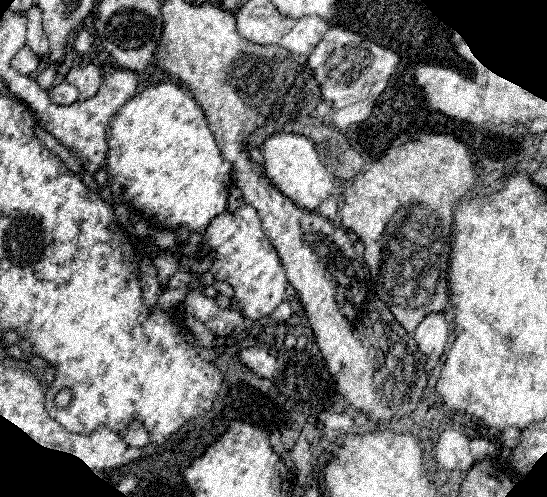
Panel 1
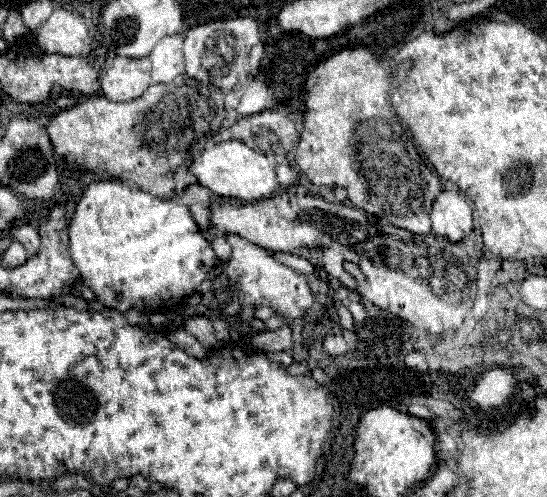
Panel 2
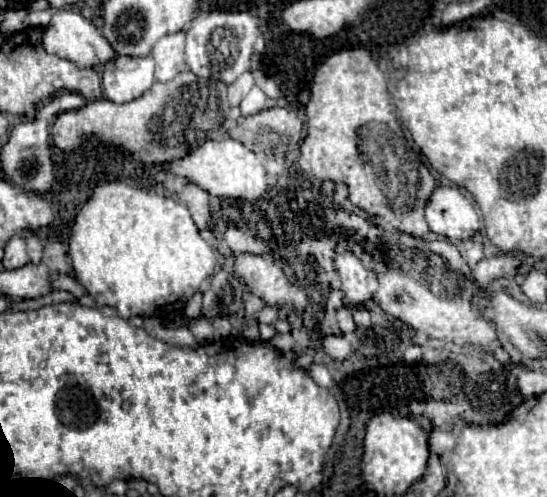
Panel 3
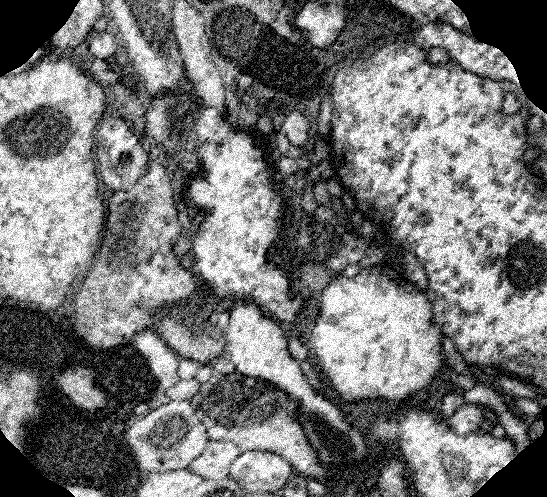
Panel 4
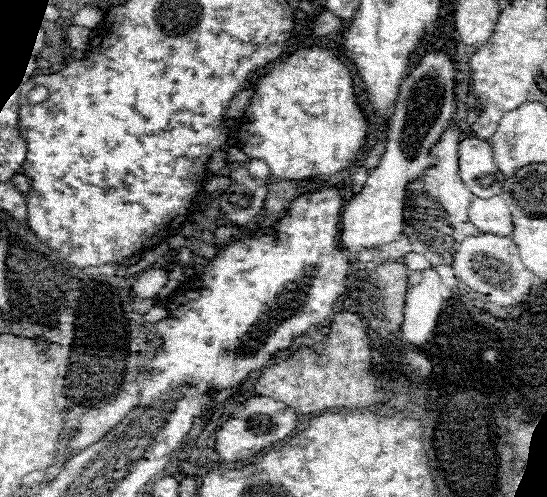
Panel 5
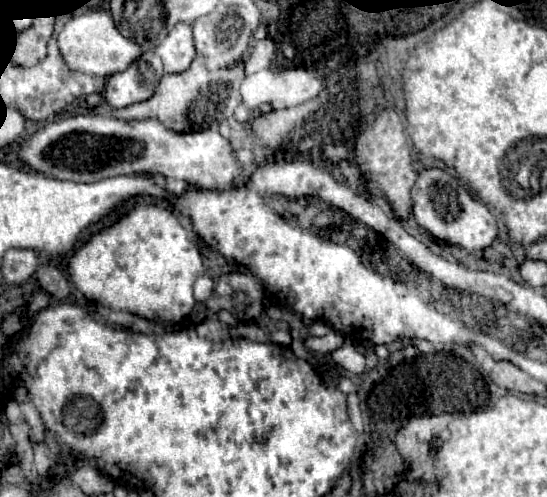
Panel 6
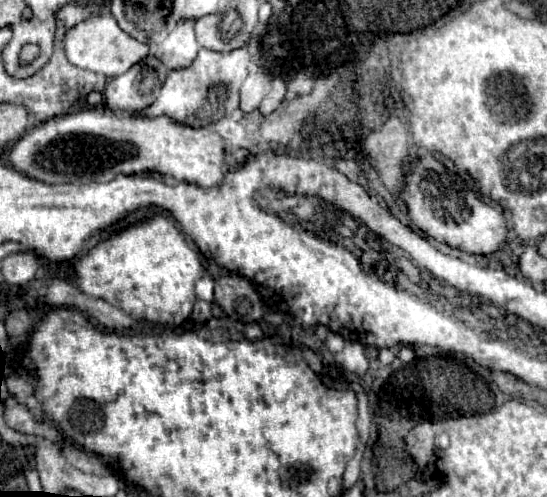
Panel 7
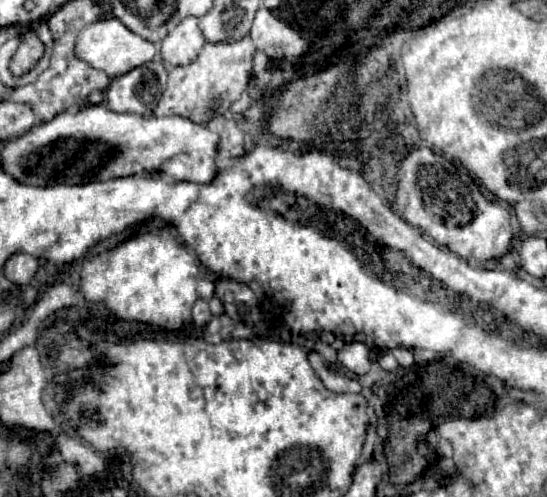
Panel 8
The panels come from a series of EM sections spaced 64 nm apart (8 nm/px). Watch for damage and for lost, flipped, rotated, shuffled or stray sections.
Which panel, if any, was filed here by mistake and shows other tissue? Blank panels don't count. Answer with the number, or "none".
none

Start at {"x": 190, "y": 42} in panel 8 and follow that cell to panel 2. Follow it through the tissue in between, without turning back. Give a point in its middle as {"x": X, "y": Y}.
{"x": 168, "y": 56}

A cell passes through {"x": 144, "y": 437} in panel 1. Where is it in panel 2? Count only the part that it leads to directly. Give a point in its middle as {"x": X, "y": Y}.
{"x": 283, "y": 490}

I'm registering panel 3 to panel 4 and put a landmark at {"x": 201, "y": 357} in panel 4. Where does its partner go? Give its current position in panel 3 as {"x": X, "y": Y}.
{"x": 252, "y": 120}

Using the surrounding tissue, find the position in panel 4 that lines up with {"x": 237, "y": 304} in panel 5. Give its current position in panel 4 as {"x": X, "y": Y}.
{"x": 239, "y": 192}

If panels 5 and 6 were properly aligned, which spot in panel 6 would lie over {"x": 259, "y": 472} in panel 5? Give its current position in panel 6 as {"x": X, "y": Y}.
{"x": 490, "y": 193}

